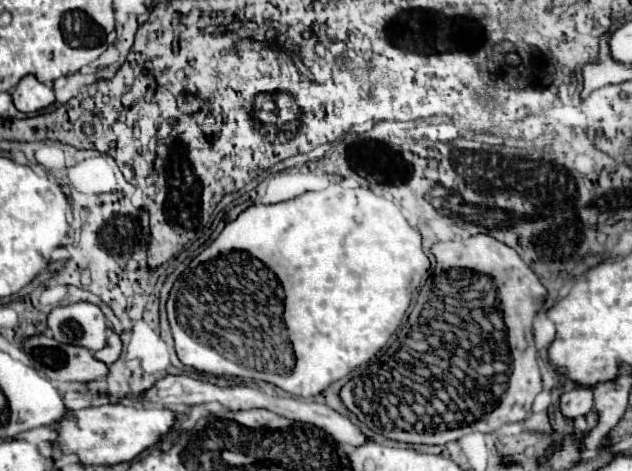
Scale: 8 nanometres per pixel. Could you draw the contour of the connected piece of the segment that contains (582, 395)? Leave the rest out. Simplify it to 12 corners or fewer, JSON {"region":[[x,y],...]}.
{"region":[[577,388],[561,394],[559,408],[569,420],[593,410],[593,390]]}

